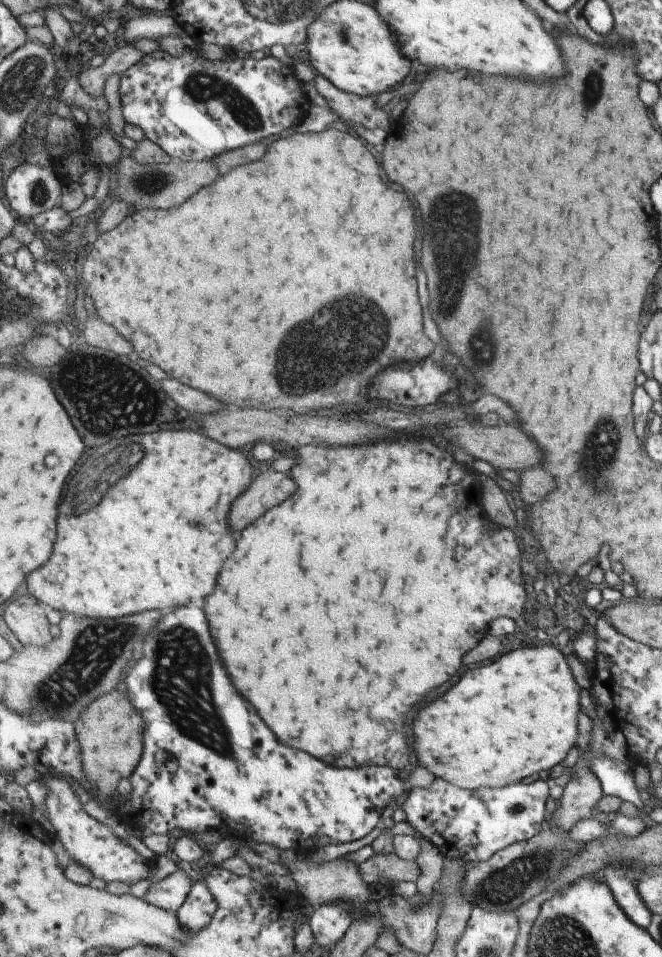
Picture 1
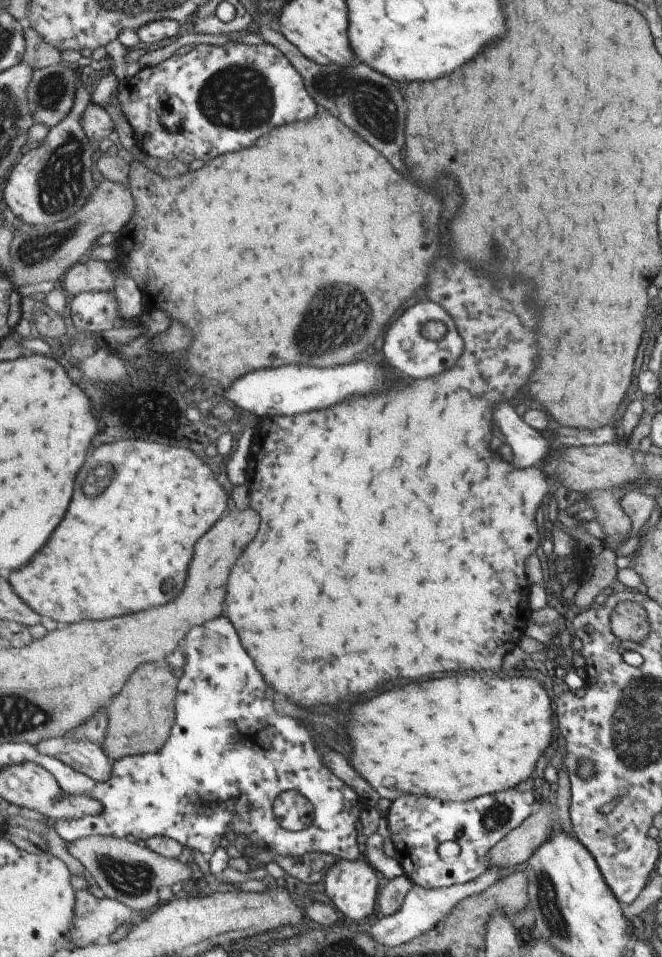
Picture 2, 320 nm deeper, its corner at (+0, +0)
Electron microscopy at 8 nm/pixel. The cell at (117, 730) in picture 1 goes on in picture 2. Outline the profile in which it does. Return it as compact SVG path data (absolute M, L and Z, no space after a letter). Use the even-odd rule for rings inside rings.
M165 661L145 664L145 668L141 668L141 672L137 672L137 676L133 676L133 680L129 680L129 684L113 700L113 706L109 708L109 716L113 716L113 720L103 744L103 750L113 762L127 756L145 756L163 750L177 721L175 702L179 674L175 669L171 670Z

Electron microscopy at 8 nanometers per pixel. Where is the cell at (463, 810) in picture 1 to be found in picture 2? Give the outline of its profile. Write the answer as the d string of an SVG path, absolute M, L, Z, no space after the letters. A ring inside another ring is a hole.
M514 788L497 794L484 795L465 803L446 802L429 796L402 795L392 802L387 810L390 837L395 843L396 858L403 865L407 876L415 885L426 889L451 887L459 883L470 883L479 878L488 868L488 852L500 843L512 830L521 827L538 807L532 792L519 792ZM453 840L459 844L461 852L457 859L441 858L439 846Z

